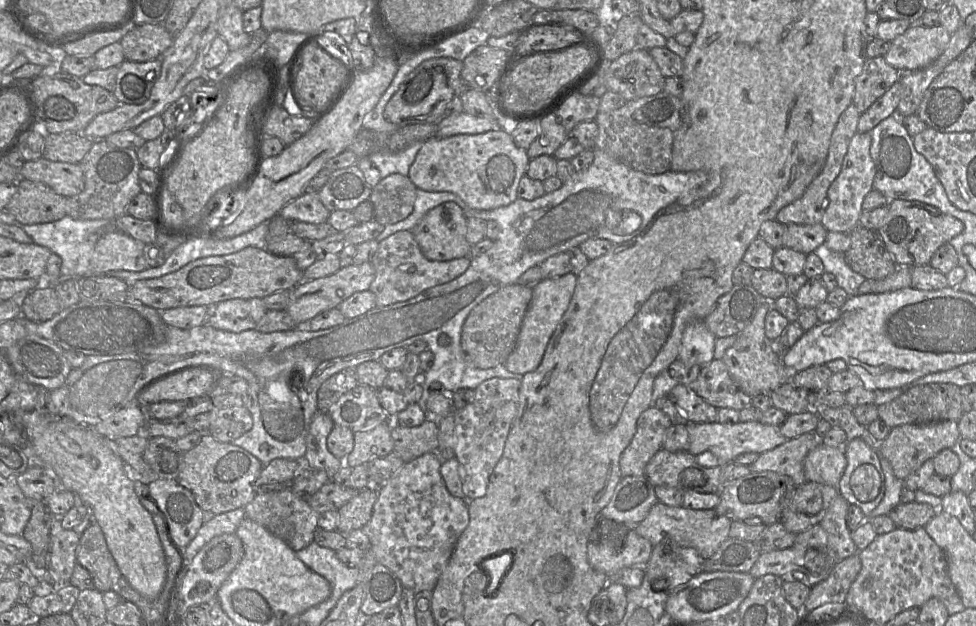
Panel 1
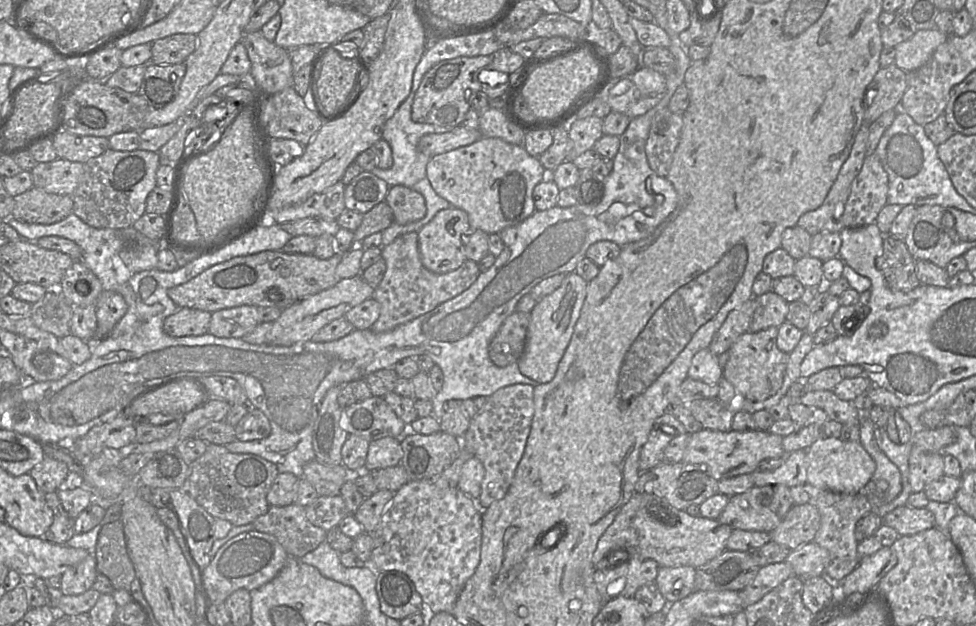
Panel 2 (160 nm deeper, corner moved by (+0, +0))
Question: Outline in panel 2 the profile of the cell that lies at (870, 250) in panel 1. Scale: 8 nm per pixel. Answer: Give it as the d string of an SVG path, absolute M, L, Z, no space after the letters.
M889 233L884 234L883 253L876 258L875 264L893 290L907 292L921 284L917 278L916 260L905 242Z

